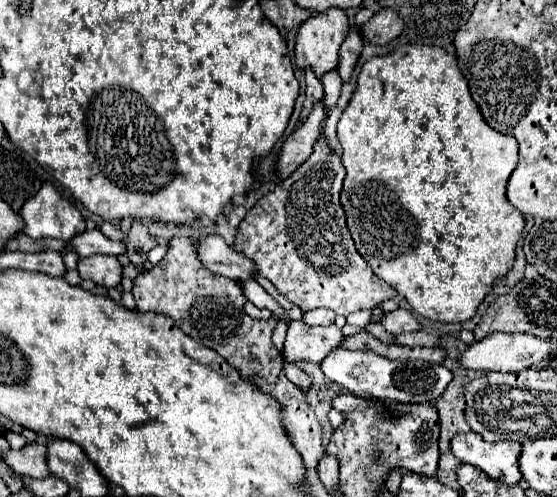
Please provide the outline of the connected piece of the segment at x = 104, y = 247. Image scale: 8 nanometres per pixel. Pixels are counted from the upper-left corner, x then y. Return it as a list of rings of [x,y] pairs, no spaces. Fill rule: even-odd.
[[[100,229],[84,231],[72,239],[72,247],[78,251],[80,257],[96,255],[96,253],[106,253],[106,255],[122,255],[126,253],[126,245],[108,239],[106,235],[100,233]]]

